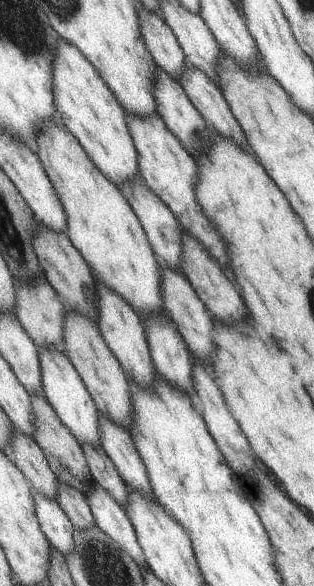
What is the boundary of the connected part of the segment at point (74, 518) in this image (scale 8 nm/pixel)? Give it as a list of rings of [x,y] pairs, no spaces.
[[[58,481],[55,501],[66,513],[74,529],[85,529],[90,525],[94,525],[94,517],[88,506],[85,494],[77,488]]]

